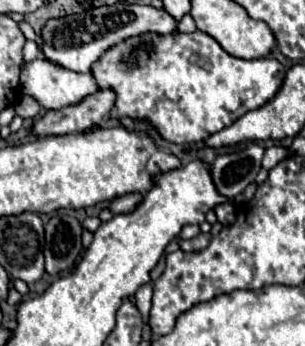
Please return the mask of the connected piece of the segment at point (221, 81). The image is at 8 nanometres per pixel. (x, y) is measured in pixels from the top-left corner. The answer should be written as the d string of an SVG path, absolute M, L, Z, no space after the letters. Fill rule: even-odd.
M174 31L170 35L146 33L122 41L120 45L108 49L94 63L92 75L100 87L110 87L116 91L116 113L120 117L150 119L150 123L160 131L164 139L178 145L192 145L222 131L224 127L230 127L244 113L266 105L280 91L280 85L286 77L286 69L274 57L250 61L232 57L210 35L202 31Z

